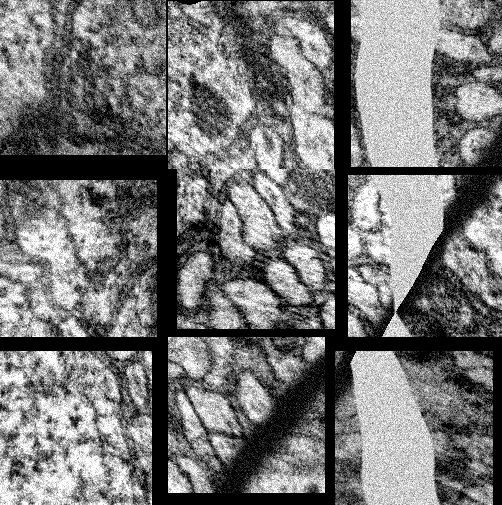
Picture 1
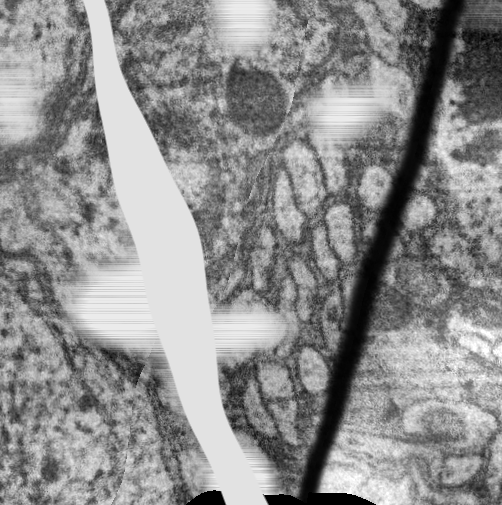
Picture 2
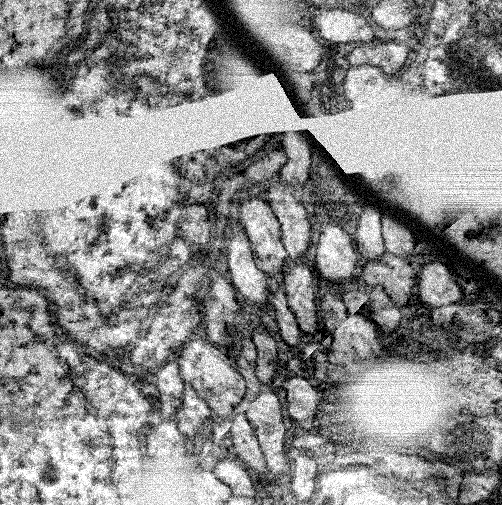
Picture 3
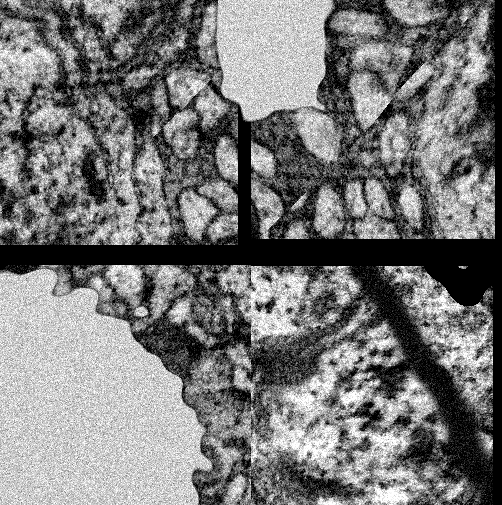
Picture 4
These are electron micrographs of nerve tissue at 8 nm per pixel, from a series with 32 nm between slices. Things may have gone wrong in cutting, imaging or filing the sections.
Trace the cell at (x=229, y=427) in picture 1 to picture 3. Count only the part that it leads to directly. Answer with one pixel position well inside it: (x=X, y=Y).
(x=263, y=408)

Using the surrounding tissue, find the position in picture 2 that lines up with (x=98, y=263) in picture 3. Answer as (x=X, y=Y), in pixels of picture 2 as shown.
(x=86, y=247)

